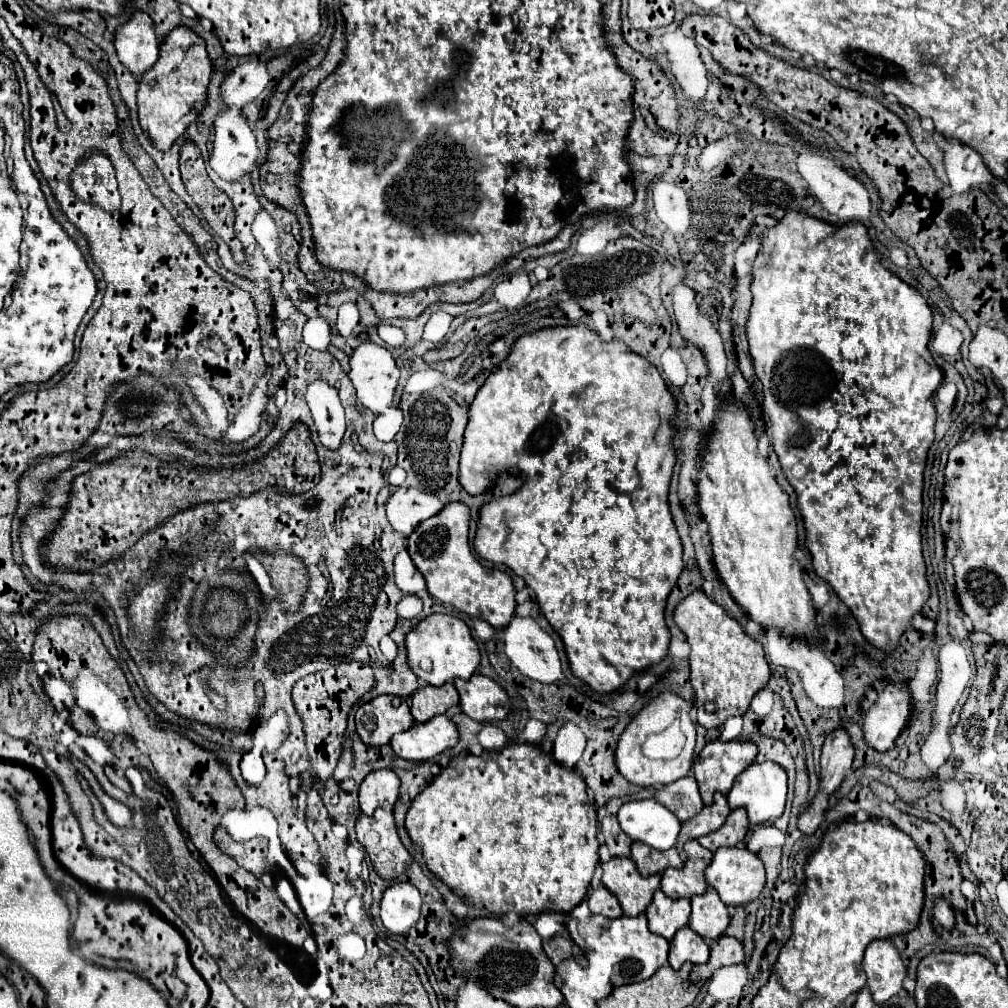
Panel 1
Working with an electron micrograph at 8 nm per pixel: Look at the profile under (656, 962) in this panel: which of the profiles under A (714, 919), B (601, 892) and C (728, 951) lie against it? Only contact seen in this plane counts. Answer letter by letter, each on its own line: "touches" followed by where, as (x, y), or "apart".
A: apart
B: touches (608, 916)
C: apart

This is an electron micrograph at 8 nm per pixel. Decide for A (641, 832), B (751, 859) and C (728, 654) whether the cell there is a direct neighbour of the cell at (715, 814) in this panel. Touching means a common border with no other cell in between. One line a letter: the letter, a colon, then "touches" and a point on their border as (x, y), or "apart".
A: touches (678, 833)
B: apart
C: apart

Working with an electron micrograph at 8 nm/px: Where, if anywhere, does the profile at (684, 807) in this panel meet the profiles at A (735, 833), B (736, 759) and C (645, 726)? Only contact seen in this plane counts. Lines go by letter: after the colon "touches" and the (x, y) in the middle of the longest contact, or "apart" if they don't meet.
A: apart
B: touches (698, 787)
C: touches (674, 780)

